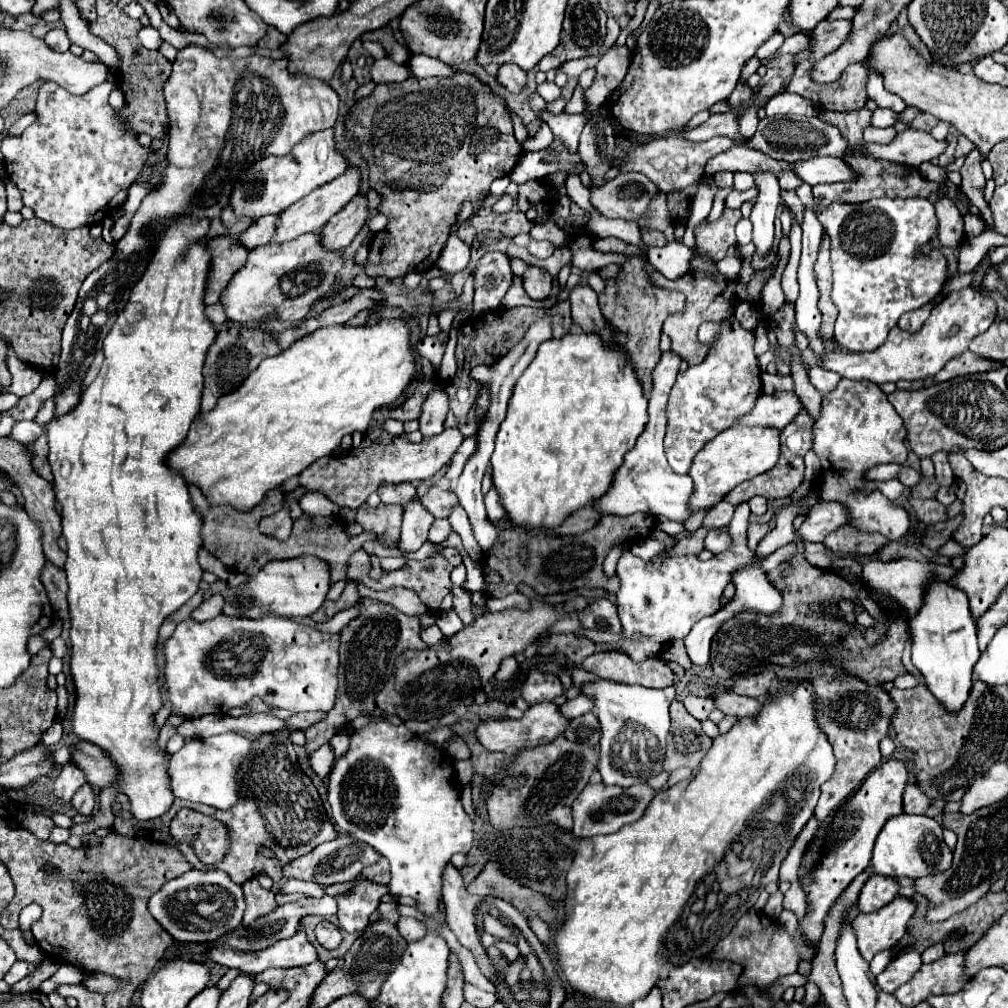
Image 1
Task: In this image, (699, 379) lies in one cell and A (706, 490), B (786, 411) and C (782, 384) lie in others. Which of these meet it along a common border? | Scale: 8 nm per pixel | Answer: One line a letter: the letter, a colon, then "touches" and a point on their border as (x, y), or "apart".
A: touches (705, 444)
B: touches (750, 410)
C: touches (761, 383)

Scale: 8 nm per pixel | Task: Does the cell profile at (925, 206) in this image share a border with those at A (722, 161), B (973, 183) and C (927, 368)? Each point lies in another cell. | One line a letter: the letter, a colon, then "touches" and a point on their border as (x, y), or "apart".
A: apart
B: apart
C: touches (878, 346)

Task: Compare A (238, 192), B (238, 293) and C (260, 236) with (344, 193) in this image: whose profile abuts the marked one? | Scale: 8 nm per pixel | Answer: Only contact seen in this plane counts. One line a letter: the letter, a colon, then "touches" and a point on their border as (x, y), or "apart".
A: touches (313, 191)
B: touches (294, 238)
C: touches (274, 230)

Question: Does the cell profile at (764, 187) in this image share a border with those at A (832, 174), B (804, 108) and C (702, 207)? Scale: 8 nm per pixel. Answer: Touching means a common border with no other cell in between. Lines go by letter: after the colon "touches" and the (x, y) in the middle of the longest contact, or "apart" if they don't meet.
A: apart
B: apart
C: apart

